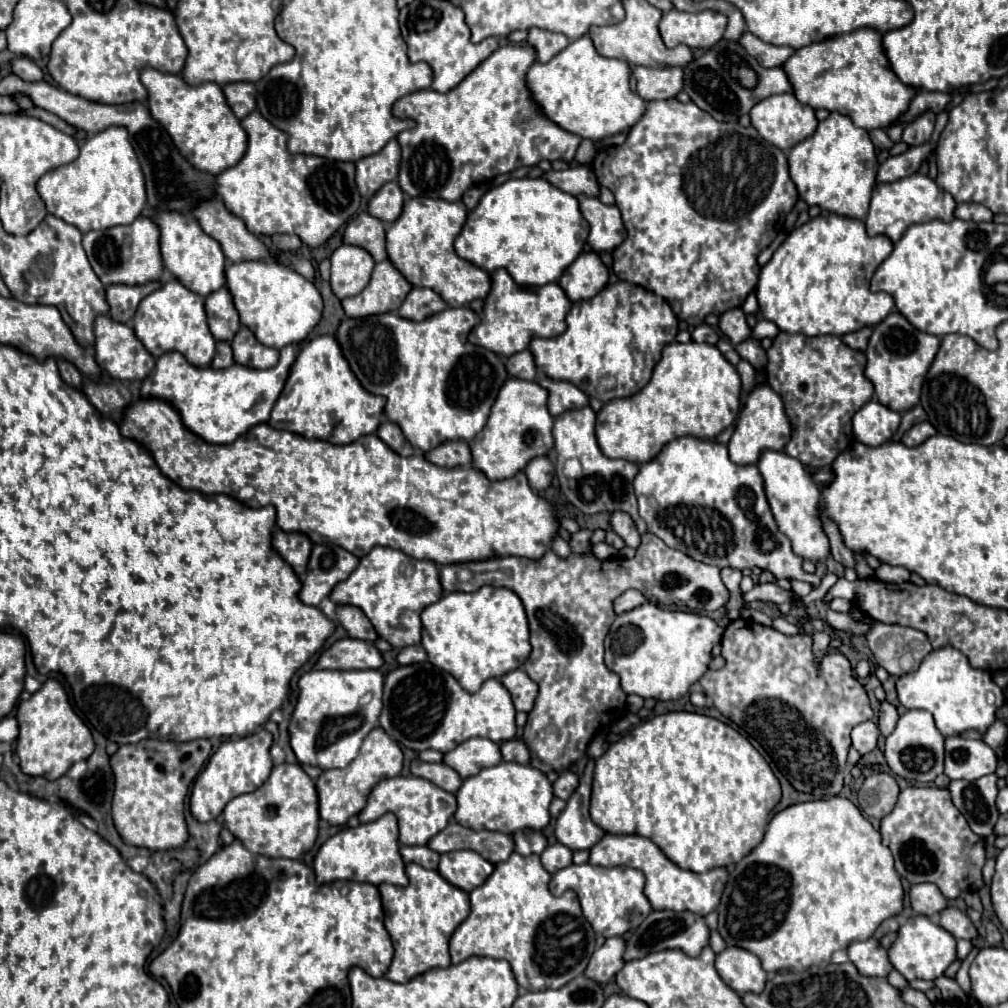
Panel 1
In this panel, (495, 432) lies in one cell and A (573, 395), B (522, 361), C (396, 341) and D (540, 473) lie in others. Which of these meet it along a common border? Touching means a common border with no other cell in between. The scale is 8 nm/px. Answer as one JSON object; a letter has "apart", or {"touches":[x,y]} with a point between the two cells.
{"A":{"touches":[547,397]},"B":{"touches":[523,378]},"C":{"touches":[490,410]},"D":{"touches":[534,458]}}

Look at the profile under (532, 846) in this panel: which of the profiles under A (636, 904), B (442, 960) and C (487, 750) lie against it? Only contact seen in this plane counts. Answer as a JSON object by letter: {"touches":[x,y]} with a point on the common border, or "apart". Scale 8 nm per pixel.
{"A":"apart","B":"apart","C":"apart"}

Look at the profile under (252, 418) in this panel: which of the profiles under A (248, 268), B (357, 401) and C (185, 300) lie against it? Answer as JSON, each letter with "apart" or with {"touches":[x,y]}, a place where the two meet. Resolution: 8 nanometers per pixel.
{"A":{"touches":[287,345]},"B":{"touches":[283,385]},"C":{"touches":[184,357]}}

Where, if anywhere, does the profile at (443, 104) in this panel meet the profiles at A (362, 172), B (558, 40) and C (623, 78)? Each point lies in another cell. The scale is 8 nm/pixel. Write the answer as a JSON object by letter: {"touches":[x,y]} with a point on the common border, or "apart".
{"A":{"touches":[400,158]},"B":{"touches":[533,48]},"C":{"touches":[543,109]}}

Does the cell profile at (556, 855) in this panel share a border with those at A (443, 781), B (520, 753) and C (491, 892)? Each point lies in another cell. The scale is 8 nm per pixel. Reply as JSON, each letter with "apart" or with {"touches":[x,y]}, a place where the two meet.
{"A":"apart","B":"apart","C":{"touches":[543,865]}}

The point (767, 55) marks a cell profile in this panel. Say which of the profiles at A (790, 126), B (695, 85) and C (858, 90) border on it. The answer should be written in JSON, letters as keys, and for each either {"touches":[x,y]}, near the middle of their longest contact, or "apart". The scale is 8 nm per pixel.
{"A":"apart","B":{"touches":[755,58]},"C":{"touches":[788,58]}}

